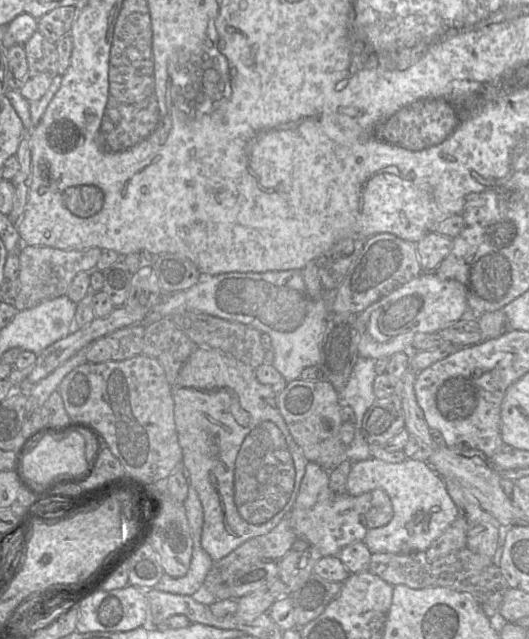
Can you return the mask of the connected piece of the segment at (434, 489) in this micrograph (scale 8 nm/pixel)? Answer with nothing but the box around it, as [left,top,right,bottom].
[347,457,459,553]

